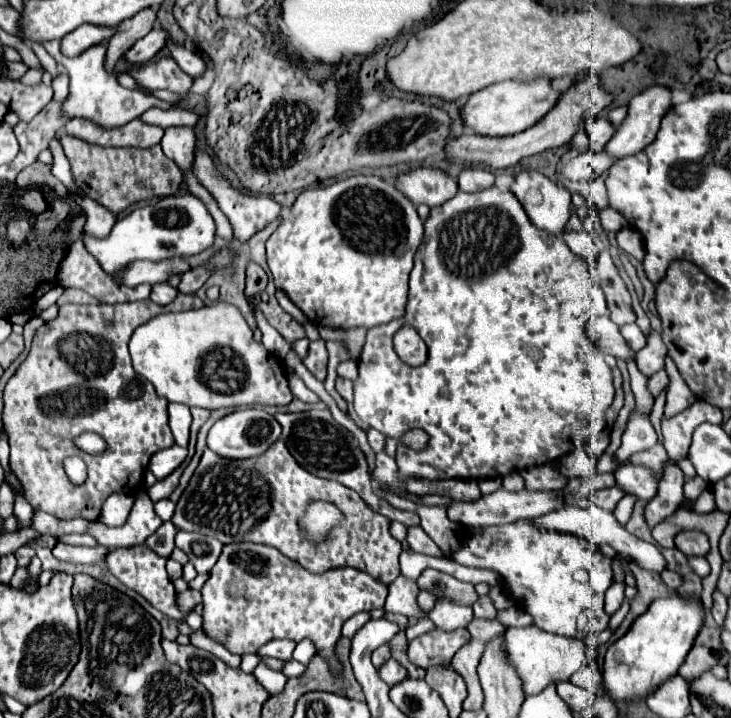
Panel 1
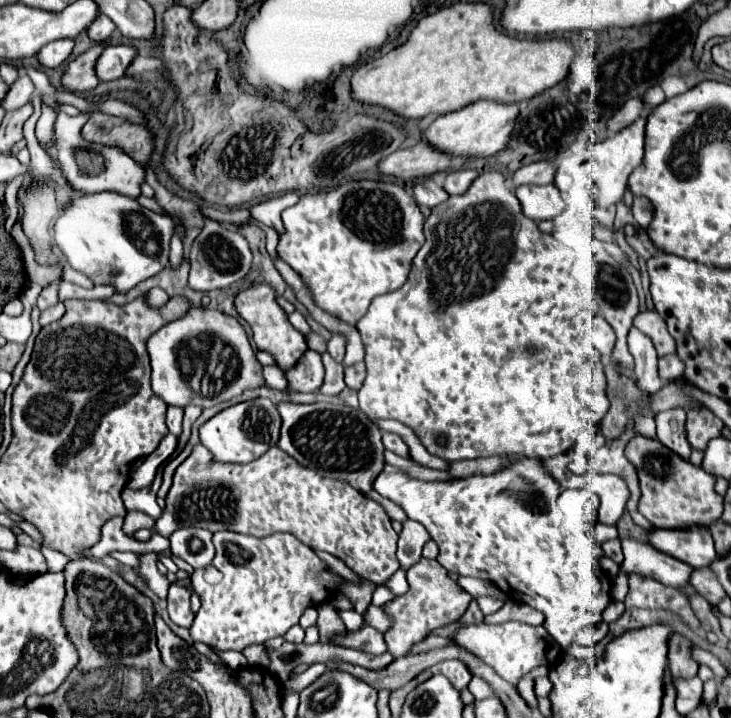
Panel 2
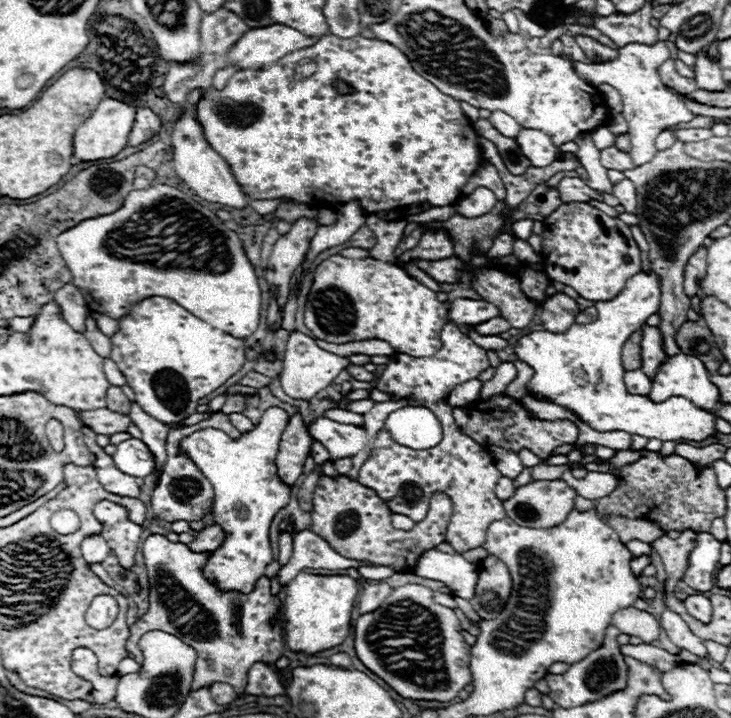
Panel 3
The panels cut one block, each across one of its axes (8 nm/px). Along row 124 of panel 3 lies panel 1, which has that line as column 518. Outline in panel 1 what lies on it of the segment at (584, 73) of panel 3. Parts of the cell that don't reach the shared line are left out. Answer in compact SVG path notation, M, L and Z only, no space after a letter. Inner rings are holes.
M538 626L528 628L508 628L506 630L506 648L510 654L510 662L516 666L518 676L522 680L524 694L540 694L546 686L552 682L564 682L570 680L570 676L584 664L584 642L578 638L566 638L558 634L550 634L540 630Z

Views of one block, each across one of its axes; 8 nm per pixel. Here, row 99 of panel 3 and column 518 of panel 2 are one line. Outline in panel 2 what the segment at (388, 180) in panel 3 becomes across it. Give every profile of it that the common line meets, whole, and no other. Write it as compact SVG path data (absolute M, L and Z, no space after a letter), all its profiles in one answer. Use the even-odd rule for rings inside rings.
M496 170L480 174L472 186L460 194L450 196L444 204L434 206L432 214L424 222L426 242L418 250L412 260L408 280L402 288L376 296L364 318L358 320L356 328L366 346L366 380L358 392L360 410L370 418L394 418L406 426L410 426L416 436L422 440L430 454L436 454L446 460L460 458L478 458L478 456L500 456L500 454L526 454L536 458L552 458L570 450L578 430L586 422L598 424L600 418L608 412L606 398L606 376L600 364L600 354L592 344L582 342L582 310L584 296L576 290L574 280L568 276L568 270L574 260L574 252L554 240L554 244L546 244L542 240L542 232L536 224L522 214L520 202L504 184L504 176ZM444 436L446 444L438 446L438 438Z

